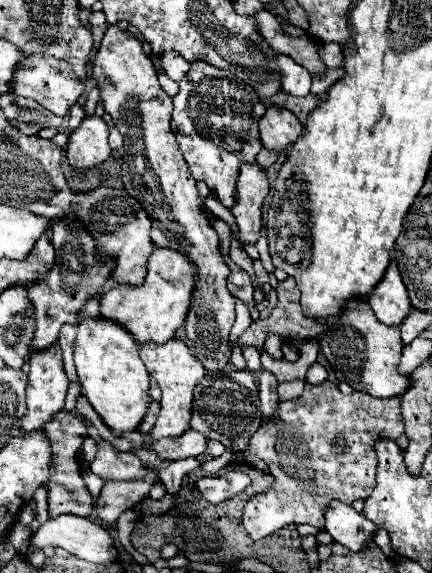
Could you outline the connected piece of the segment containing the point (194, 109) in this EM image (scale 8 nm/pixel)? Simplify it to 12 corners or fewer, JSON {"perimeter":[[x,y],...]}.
{"perimeter":[[214,79],[174,97],[172,131],[192,177],[230,209],[262,149],[266,107]]}

